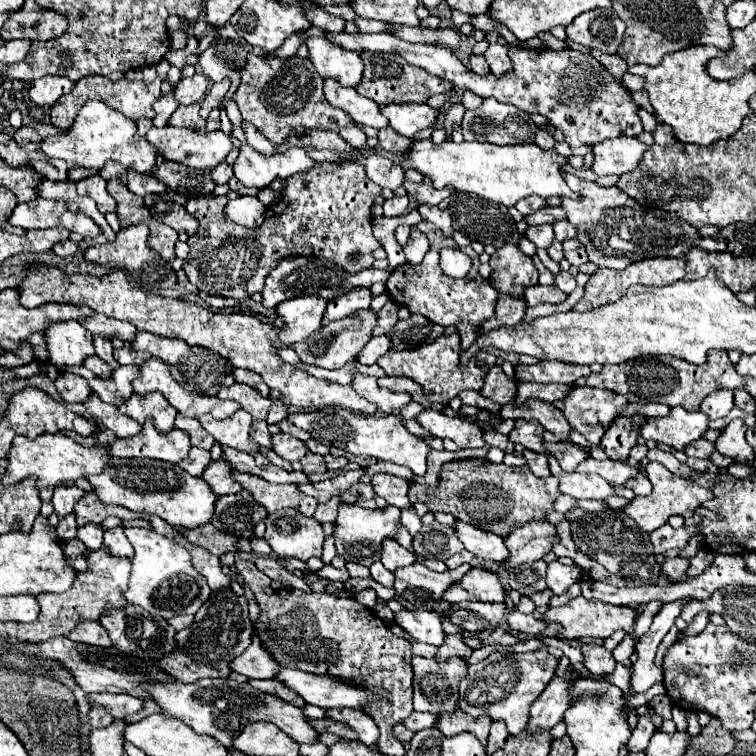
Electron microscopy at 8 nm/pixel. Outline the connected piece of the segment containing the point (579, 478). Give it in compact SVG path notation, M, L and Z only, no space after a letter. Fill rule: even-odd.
M548 456L550 472L560 480L560 492L572 498L588 498L588 500L604 500L614 494L614 488L596 474L578 474L564 472L560 464L556 464L554 456Z

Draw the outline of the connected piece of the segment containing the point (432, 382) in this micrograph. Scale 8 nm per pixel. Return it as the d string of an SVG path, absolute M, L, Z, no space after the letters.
M454 332L450 336L440 336L432 344L424 344L414 350L400 350L400 352L388 352L378 360L378 366L388 376L406 376L414 382L418 382L424 388L424 394L430 402L448 404L454 396L458 396L462 390L480 390L484 384L486 372L496 364L496 356L491 353L477 353L466 366L460 366L460 336Z

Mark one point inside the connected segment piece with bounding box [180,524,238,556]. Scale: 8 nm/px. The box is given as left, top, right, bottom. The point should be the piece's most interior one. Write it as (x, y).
(214, 541)

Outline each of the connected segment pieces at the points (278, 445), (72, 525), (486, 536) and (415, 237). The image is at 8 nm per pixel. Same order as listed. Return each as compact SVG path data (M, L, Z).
M282 432L272 436L272 450L288 462L296 462L308 452L304 442L300 442L298 438L294 438L290 434L282 434Z
M68 514L66 518L62 518L60 524L56 526L56 534L60 540L70 540L76 536L76 532L78 532L78 526L76 526L74 514Z
M456 520L454 532L464 544L464 548L474 556L480 556L486 560L498 560L498 562L508 558L508 550L502 538L492 532L484 532L480 528L474 528L472 524L464 524L462 520Z
M410 226L410 240L408 244L404 246L404 254L406 254L406 262L410 264L420 264L420 260L424 260L424 254L428 252L428 238L416 228L416 226Z

